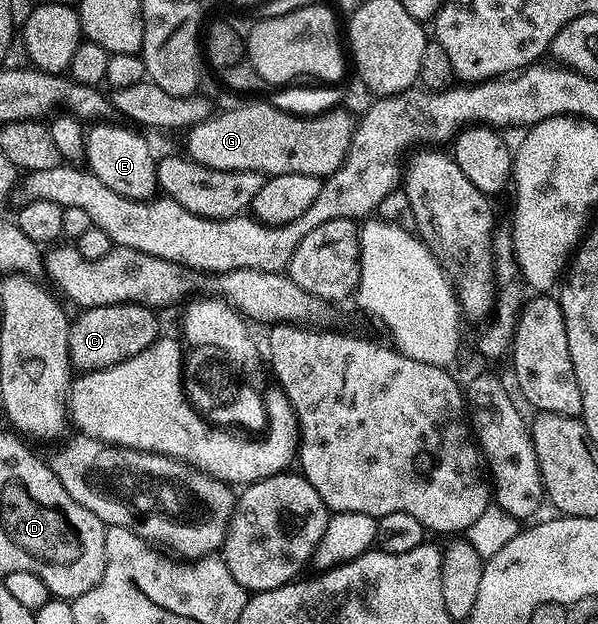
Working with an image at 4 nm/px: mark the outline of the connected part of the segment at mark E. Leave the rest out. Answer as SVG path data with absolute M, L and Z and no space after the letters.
M98 121L94 128L86 131L86 158L85 166L108 189L120 193L129 199L149 199L156 191L156 159L150 156L150 147L146 139L133 126L117 127L110 121Z

